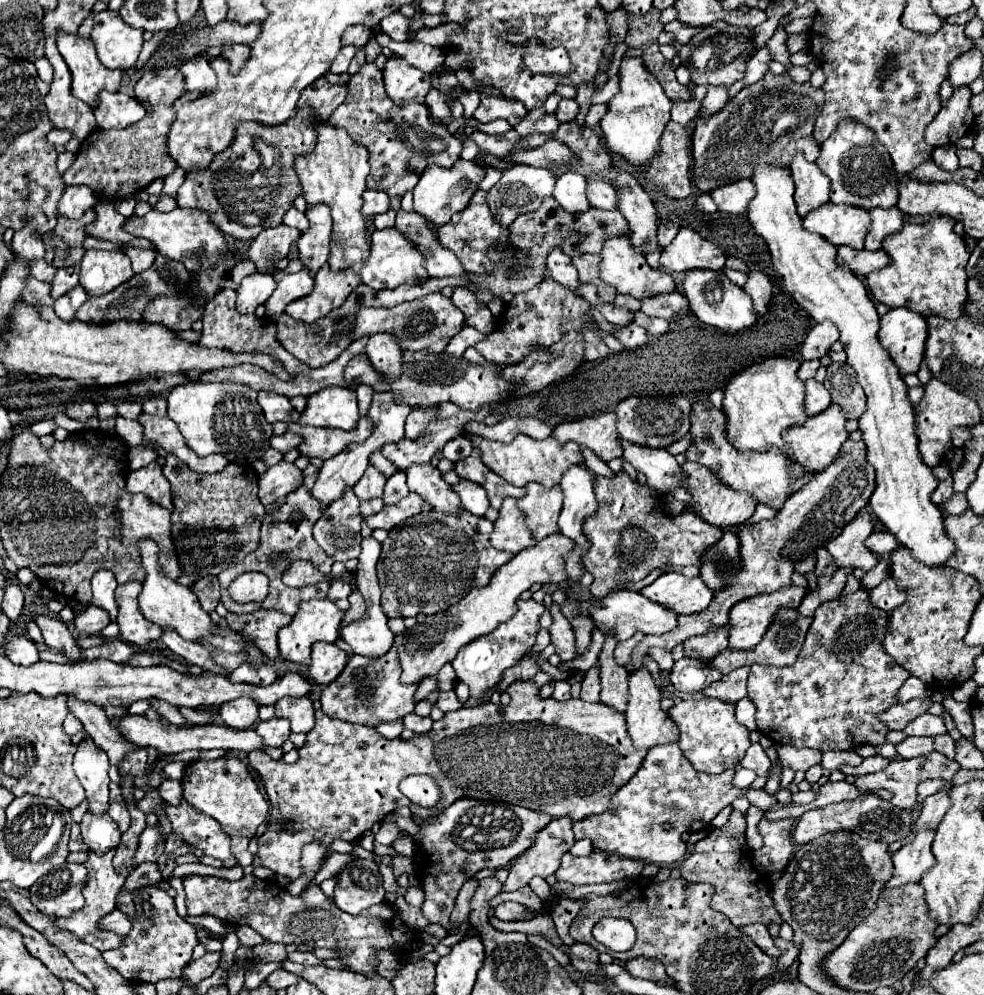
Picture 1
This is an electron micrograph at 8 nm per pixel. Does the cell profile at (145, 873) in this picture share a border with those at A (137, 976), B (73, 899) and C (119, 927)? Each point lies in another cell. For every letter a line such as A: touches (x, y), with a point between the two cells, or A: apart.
A: touches (137, 888)
B: apart
C: apart

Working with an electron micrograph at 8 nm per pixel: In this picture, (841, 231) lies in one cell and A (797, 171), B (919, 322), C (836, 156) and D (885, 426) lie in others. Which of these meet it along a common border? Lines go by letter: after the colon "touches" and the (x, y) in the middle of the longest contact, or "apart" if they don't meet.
A: touches (816, 208)
B: apart
C: touches (849, 204)
D: touches (817, 233)

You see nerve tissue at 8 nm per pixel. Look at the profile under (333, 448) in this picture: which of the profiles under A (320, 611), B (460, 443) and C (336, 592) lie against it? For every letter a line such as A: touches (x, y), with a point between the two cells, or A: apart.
A: apart
B: apart
C: apart

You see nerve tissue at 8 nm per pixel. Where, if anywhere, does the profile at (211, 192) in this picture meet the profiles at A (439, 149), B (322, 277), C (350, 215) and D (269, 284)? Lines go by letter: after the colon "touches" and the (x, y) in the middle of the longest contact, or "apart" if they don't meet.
A: touches (339, 104)
B: apart
C: touches (312, 149)
D: apart

